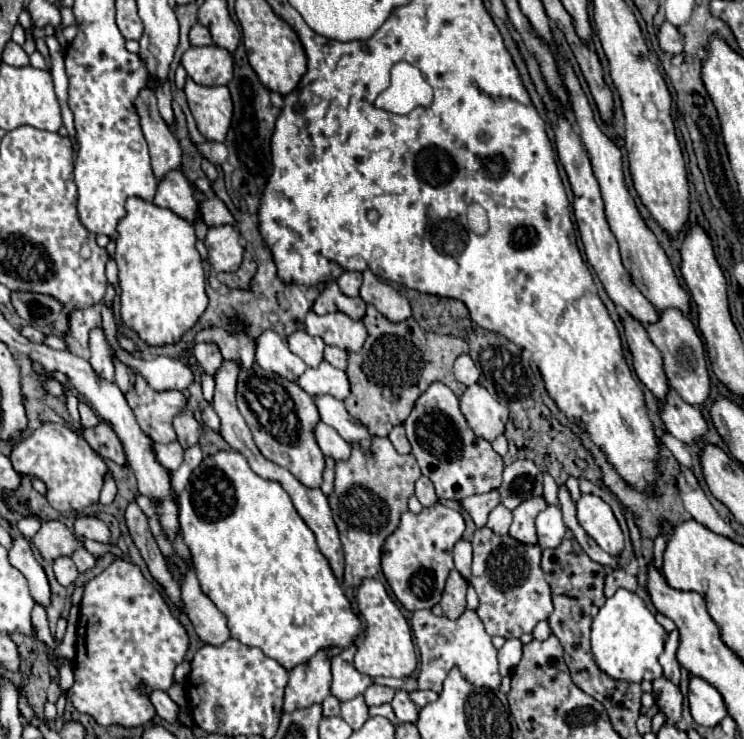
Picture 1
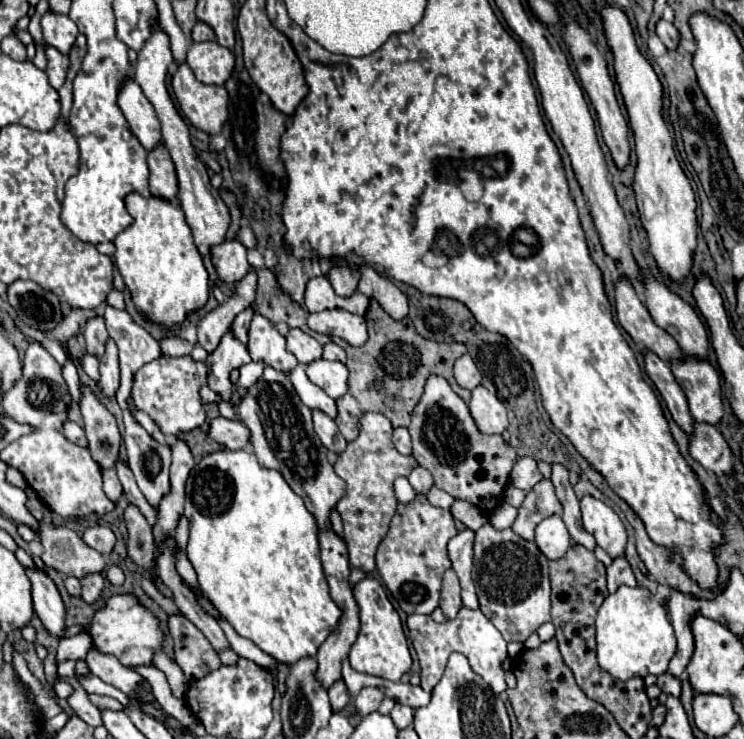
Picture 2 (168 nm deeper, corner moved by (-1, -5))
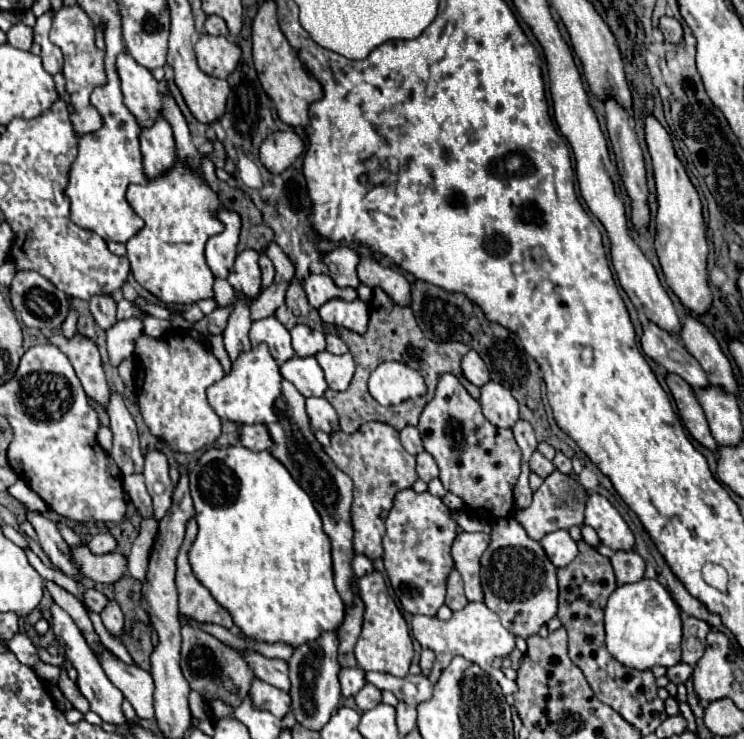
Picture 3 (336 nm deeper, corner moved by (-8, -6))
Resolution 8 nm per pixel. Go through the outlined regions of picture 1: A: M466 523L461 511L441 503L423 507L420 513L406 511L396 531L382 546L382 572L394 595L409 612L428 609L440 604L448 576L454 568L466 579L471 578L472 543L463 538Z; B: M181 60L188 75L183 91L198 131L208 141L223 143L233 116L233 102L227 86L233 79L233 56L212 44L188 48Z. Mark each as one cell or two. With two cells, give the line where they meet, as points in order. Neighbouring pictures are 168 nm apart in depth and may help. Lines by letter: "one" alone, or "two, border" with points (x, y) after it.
A: two, border (463, 538), (452, 549), (452, 562), (455, 567)
B: two, border (188, 77), (196, 83), (206, 86), (226, 86)

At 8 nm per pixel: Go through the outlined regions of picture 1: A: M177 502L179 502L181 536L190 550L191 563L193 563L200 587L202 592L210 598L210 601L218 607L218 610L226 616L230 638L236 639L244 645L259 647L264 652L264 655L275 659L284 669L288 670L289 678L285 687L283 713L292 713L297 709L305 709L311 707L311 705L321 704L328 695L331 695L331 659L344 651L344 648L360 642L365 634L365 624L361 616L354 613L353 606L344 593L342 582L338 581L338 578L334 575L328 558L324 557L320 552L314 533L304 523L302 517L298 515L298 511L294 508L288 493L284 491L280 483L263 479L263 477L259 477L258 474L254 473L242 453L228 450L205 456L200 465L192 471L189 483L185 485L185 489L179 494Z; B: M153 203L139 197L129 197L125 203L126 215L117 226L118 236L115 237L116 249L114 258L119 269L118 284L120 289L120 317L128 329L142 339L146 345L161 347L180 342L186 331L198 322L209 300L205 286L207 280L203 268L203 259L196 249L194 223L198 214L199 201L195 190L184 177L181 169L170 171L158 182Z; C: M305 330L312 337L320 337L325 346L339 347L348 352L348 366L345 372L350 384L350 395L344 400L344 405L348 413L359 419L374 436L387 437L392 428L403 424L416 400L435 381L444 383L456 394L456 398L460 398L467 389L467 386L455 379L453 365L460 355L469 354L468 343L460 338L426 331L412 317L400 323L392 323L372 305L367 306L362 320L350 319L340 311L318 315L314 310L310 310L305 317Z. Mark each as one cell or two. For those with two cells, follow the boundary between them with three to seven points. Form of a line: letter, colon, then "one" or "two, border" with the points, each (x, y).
A: two, border (330, 660), (323, 649), (319, 650), (306, 662), (297, 664), (288, 671)
B: two, border (153, 201), (158, 206), (169, 208), (193, 224)
C: two, border (360, 320), (366, 329), (365, 340), (359, 350), (348, 352)

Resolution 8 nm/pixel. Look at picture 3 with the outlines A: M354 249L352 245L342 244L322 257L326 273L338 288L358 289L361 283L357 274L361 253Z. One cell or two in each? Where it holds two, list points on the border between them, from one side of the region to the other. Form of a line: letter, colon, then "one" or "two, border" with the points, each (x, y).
A: one

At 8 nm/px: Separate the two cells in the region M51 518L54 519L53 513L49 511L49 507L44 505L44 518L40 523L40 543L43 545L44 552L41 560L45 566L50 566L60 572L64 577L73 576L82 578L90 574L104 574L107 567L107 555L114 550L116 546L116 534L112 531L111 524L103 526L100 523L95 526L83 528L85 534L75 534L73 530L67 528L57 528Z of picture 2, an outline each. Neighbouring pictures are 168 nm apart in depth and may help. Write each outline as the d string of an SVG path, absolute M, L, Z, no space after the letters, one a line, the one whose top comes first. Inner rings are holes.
M44 505L44 518L40 523L40 543L43 545L44 552L41 560L45 566L50 566L60 572L64 577L73 576L82 578L90 574L104 574L107 567L107 556L97 552L94 548L87 546L83 542L81 534L75 534L73 530L67 528L57 528L51 518L54 519L53 513L49 511L49 507Z
M100 523L95 526L85 526L83 529L85 534L81 532L81 537L87 546L94 548L104 556L109 555L114 550L116 534L112 531L111 524L108 523L108 526L103 526L103 523Z

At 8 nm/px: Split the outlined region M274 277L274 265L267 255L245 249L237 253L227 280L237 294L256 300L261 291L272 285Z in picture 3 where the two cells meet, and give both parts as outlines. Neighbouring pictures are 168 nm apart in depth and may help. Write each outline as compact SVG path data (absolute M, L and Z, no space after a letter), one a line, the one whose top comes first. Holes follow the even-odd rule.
M245 249L237 253L227 280L237 294L256 300L261 292L259 254L254 249Z
M259 255L259 267L261 269L261 291L270 287L274 282L275 269L267 255Z

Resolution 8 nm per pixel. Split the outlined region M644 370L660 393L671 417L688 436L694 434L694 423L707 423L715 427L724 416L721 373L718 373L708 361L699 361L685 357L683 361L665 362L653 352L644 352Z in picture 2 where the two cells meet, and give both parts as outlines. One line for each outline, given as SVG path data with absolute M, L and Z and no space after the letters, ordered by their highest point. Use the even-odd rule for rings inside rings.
M650 351L644 352L644 360L644 370L665 401L671 417L681 430L684 430L689 437L692 436L696 420L689 411L688 400L682 386L673 376L670 362L661 360Z
M685 357L683 361L670 362L673 376L682 386L691 415L699 423L719 425L724 416L721 373L708 361Z

